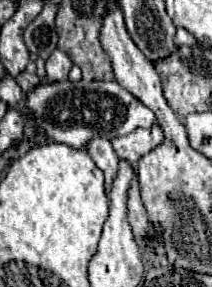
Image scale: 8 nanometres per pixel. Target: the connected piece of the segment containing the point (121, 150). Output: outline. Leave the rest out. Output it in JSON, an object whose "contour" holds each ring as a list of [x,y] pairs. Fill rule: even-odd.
{"contour":[[[154,125],[152,129],[136,129],[124,137],[116,137],[116,139],[112,139],[112,145],[120,159],[124,159],[132,167],[136,167],[140,157],[144,153],[152,151],[156,145],[160,145],[162,139],[164,139],[162,129],[158,125]]]}

